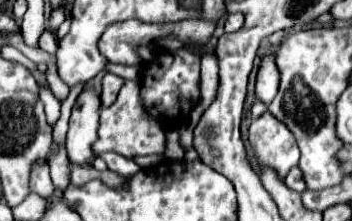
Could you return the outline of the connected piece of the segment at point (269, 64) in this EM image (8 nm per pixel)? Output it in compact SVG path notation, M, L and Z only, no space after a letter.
M265 54L257 72L257 98L265 104L271 104L279 92L279 68L275 56L277 54Z

